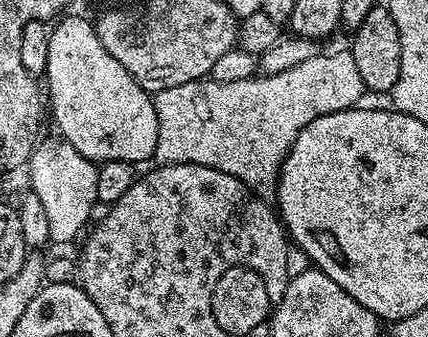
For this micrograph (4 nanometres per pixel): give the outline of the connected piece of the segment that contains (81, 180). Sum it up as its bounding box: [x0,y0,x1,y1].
[30,140,98,241]

